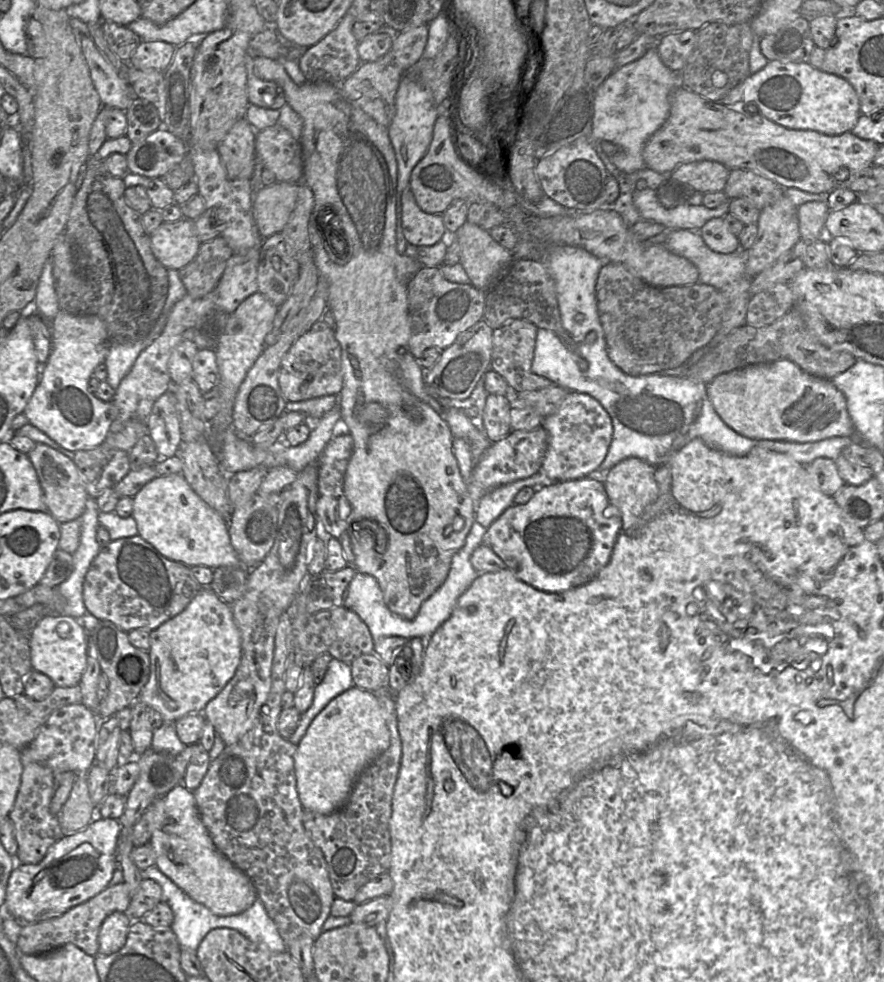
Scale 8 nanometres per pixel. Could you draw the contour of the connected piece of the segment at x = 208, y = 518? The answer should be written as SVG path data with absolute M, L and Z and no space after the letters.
M183 474L158 476L148 482L133 497L132 516L139 536L169 560L188 567L244 567L231 544L229 522L201 499Z

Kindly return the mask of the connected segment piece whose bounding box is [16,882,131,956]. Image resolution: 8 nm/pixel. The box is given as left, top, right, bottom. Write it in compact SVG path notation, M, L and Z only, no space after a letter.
M122 882L108 886L96 896L76 905L59 917L26 924L17 941L20 954L41 954L71 943L90 956L98 954L99 932L103 921L114 912L126 912L131 902L127 885Z

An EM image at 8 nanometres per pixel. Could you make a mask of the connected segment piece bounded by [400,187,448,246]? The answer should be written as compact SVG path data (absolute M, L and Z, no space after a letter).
M409 187L401 193L400 202L403 235L409 244L432 246L446 240L448 232L442 215L421 210Z

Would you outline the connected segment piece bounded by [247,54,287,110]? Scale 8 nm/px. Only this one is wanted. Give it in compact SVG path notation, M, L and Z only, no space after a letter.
M254 54L247 56L247 97L249 104L280 109L287 104L283 90L274 82L260 79L254 70Z

